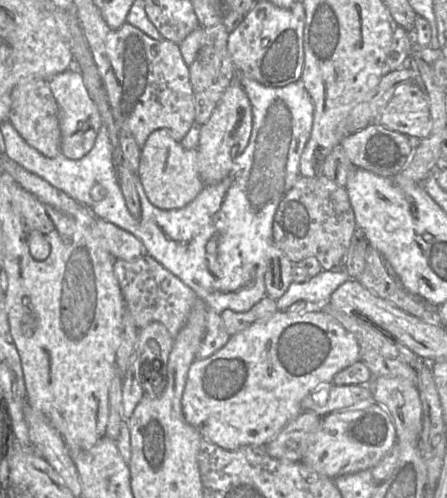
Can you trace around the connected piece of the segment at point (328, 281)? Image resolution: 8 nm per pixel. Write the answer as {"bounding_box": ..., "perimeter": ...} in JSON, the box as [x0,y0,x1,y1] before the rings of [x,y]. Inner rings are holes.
{"bounding_box":[276,268,351,311],"perimeter":[[[343,268],[323,270],[306,282],[292,282],[286,292],[276,300],[279,311],[287,311],[288,307],[298,300],[306,302],[328,303],[332,293],[344,282],[351,279]]]}

